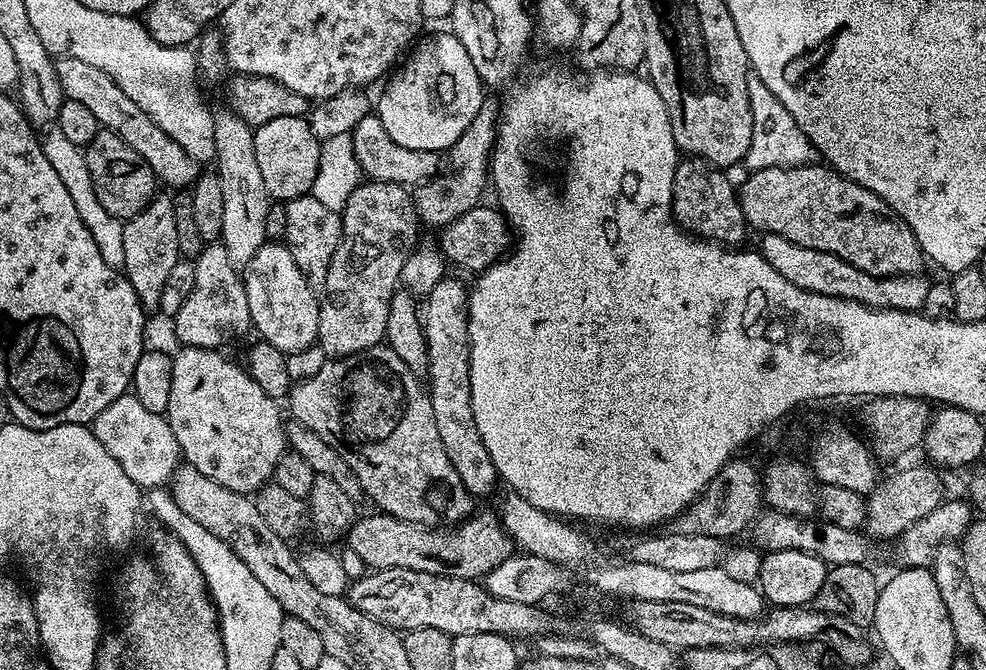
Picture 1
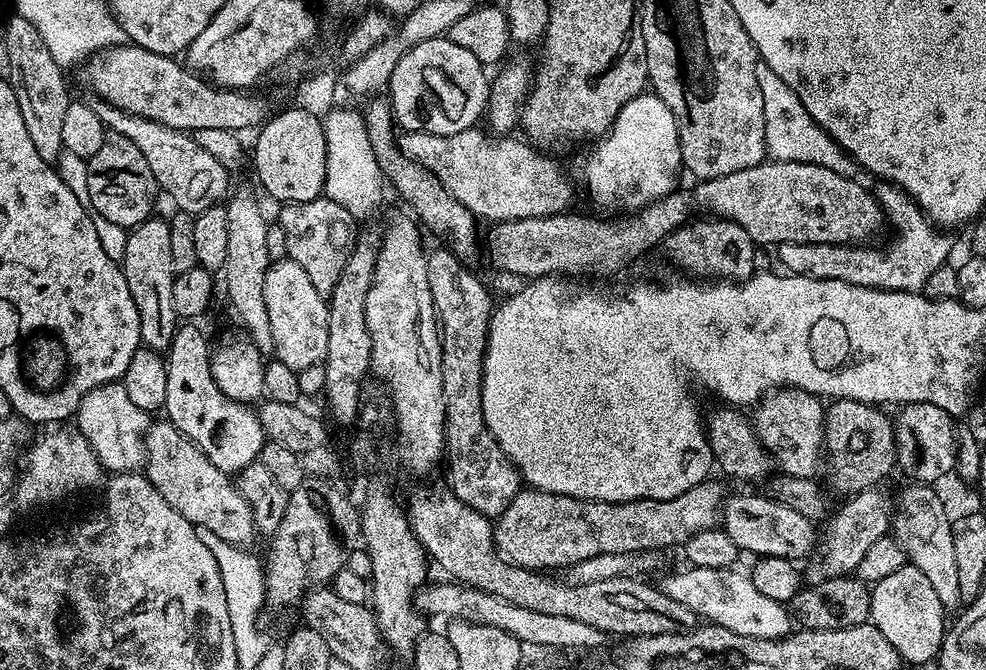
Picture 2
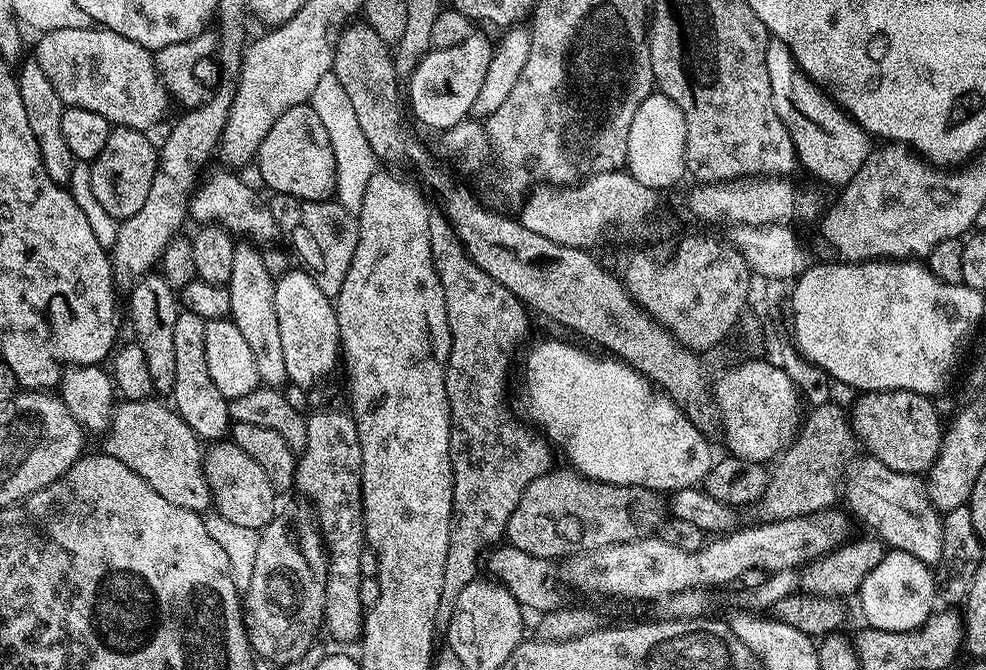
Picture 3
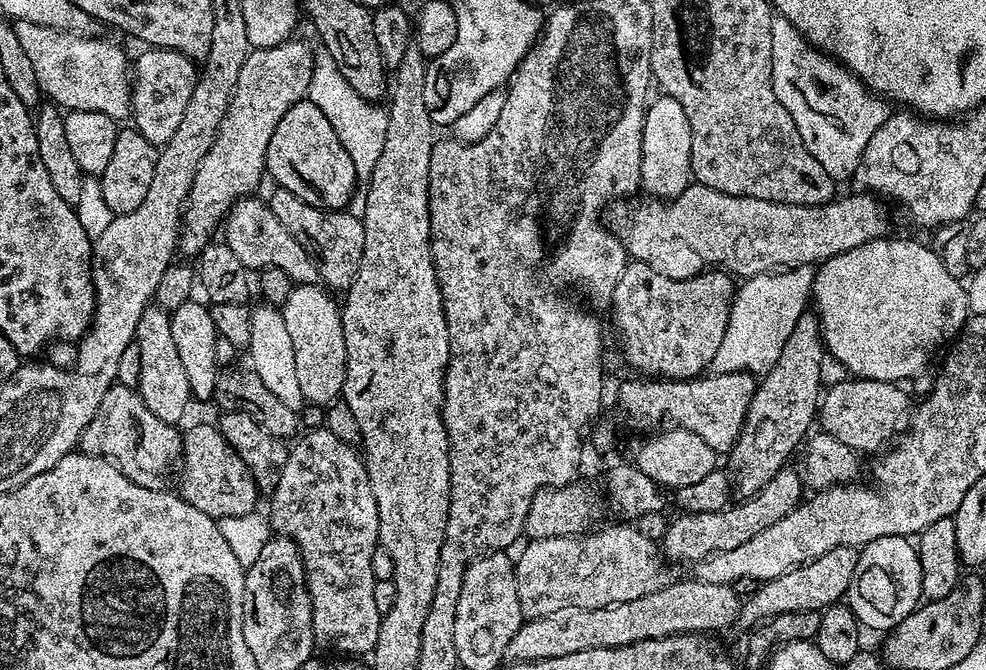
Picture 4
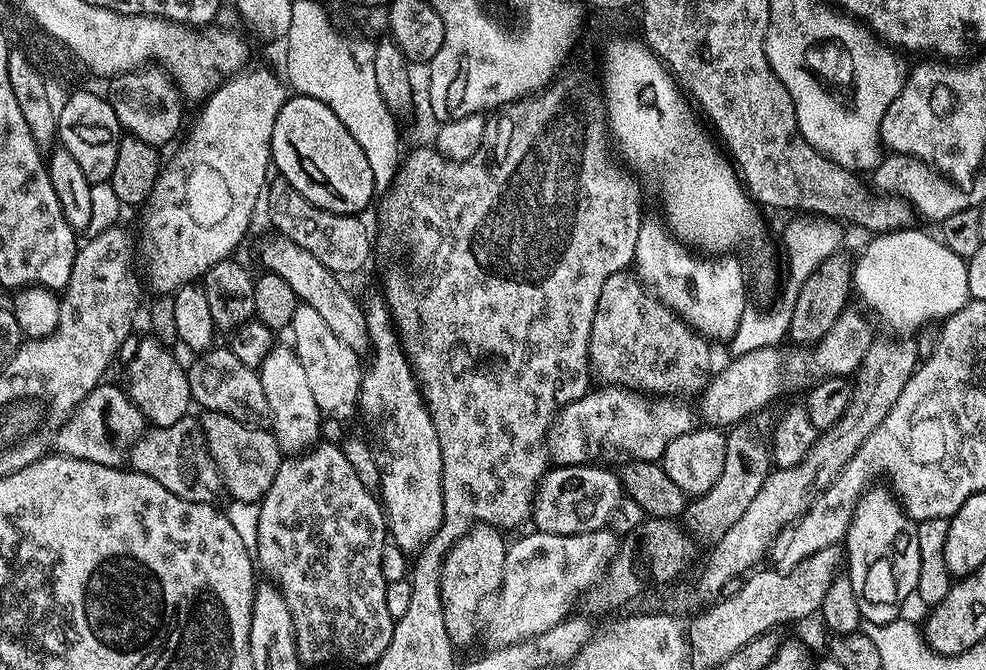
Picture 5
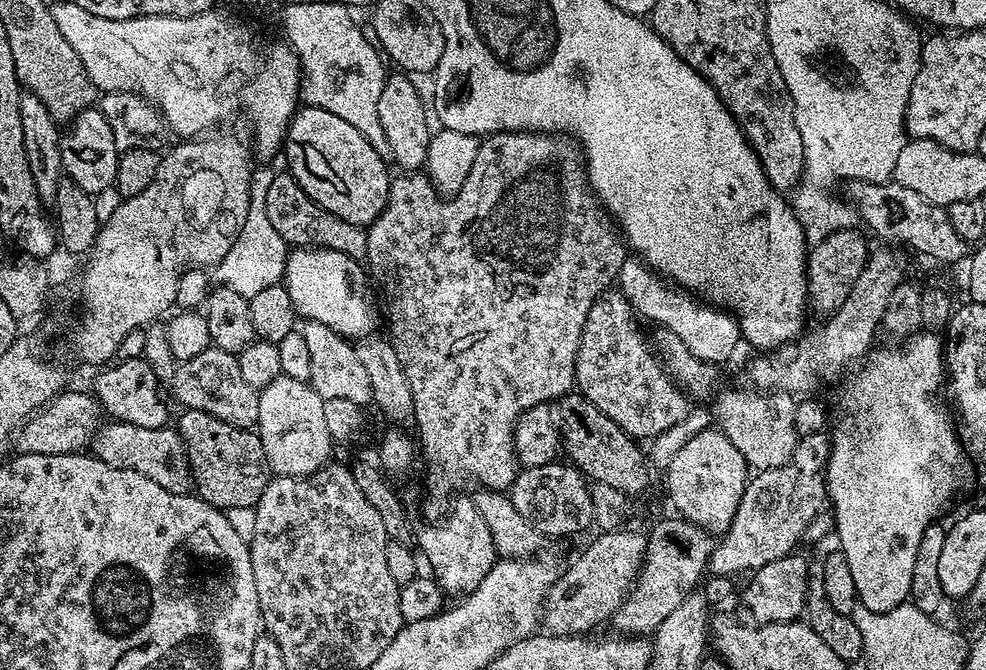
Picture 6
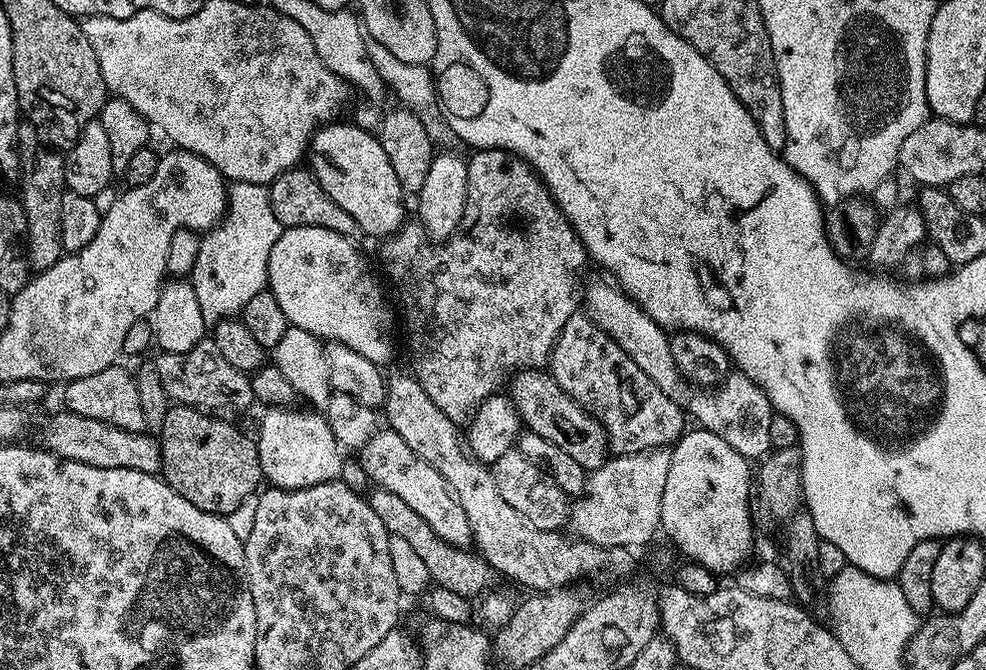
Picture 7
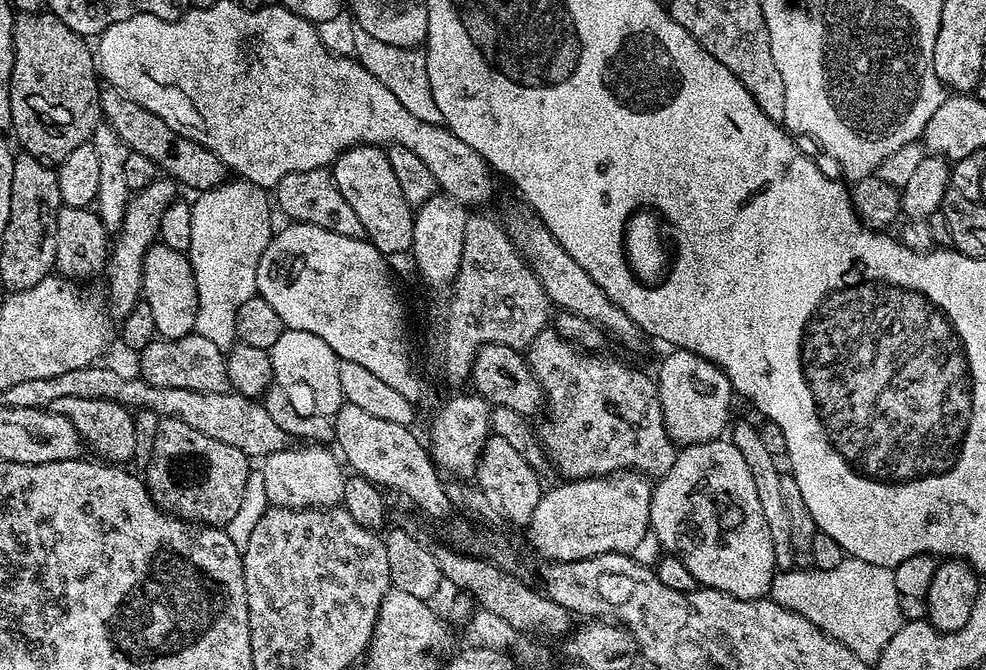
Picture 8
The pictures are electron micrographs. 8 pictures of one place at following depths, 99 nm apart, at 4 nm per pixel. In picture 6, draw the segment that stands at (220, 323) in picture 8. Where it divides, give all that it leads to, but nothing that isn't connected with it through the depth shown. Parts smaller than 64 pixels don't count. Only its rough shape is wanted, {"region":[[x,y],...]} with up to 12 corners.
{"region":[[253,169],[250,208],[214,268],[219,285],[252,299],[281,283],[288,245],[271,225],[276,173]]}

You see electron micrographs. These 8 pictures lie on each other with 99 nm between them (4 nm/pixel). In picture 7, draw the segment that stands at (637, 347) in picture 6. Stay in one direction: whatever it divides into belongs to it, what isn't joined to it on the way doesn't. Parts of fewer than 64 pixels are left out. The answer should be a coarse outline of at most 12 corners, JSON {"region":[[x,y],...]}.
{"region":[[583,311],[550,357],[554,382],[613,453],[667,448],[679,408]]}

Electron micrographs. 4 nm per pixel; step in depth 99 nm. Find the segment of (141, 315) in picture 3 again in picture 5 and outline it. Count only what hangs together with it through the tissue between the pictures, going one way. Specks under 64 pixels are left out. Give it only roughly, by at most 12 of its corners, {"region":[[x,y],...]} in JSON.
{"region":[[159,342],[126,365],[149,425],[174,426],[194,401],[185,365]]}

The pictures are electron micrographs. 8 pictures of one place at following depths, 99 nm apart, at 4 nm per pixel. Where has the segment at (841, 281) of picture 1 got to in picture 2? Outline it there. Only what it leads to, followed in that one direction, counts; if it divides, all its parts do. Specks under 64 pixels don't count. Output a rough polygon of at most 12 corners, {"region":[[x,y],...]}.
{"region":[[887,182],[874,195],[896,227],[885,248],[782,244],[789,273],[920,292],[951,235]]}

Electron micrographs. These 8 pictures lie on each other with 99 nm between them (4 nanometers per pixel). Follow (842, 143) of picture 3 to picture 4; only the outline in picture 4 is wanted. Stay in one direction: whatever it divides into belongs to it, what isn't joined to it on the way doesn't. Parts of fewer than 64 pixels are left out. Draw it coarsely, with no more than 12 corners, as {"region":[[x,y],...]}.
{"region":[[773,15],[772,85],[833,180],[889,105]]}

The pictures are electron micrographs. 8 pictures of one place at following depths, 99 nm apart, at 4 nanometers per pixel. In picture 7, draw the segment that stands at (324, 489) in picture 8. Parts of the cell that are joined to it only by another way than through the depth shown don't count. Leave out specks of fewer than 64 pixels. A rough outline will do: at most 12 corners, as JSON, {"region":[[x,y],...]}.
{"region":[[272,406],[255,437],[273,488],[340,479],[342,448],[319,411]]}

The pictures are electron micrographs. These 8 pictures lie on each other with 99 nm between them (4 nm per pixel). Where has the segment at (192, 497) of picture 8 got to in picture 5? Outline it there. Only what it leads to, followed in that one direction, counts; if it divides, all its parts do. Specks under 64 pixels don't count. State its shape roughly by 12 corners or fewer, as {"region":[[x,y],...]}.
{"region":[[201,411],[232,500],[263,500],[282,449],[267,427]]}

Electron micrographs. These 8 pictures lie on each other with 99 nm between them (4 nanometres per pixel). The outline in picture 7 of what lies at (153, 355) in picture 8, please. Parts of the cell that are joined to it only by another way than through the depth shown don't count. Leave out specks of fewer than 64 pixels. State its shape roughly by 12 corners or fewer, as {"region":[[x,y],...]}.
{"region":[[203,338],[154,361],[169,401],[244,412],[249,373]]}

